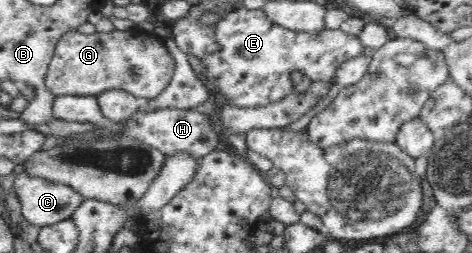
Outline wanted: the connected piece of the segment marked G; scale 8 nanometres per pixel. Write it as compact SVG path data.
M137 25L126 31L114 29L87 35L75 30L60 37L45 75L45 85L55 96L99 96L108 90L121 89L138 98L151 100L162 93L174 72L175 59L163 38Z

